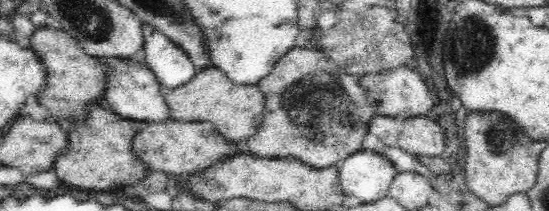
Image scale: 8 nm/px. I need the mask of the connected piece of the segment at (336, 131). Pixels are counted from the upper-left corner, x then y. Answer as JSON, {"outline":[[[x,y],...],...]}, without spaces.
{"outline":[[[293,47],[279,58],[273,70],[257,86],[265,95],[263,120],[247,142],[249,153],[259,157],[293,156],[313,168],[329,168],[339,164],[361,149],[363,138],[369,133],[369,122],[377,111],[366,99],[358,78],[345,70],[322,50]]]}

